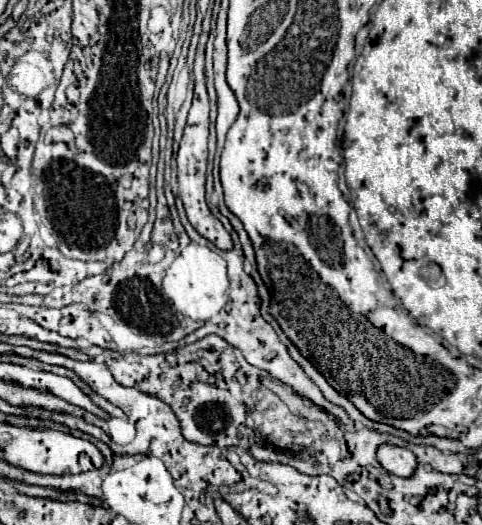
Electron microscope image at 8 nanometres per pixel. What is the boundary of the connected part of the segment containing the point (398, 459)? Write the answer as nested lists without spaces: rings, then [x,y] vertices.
[[[381,444],[381,448],[377,448],[377,460],[387,472],[395,476],[411,476],[417,466],[415,454],[409,448],[393,444]]]

